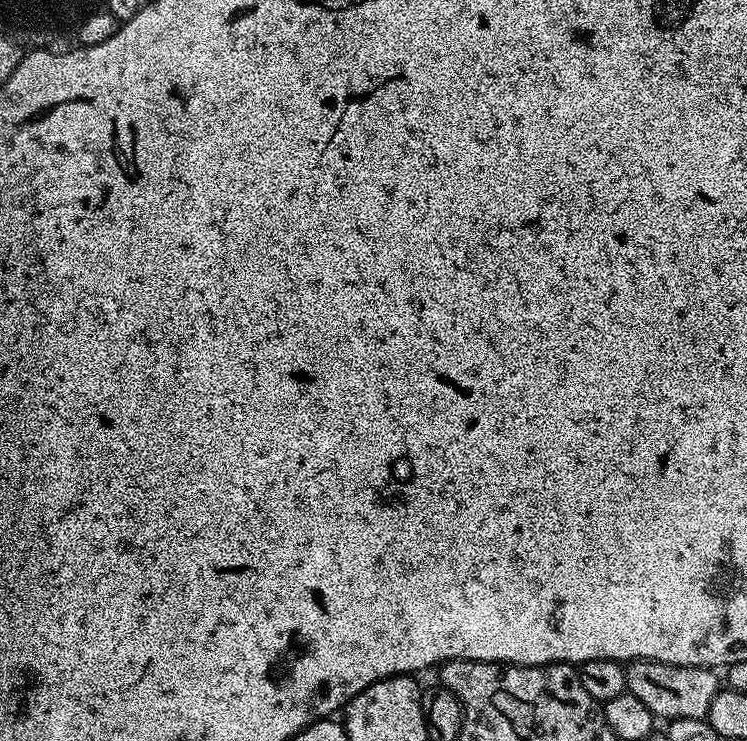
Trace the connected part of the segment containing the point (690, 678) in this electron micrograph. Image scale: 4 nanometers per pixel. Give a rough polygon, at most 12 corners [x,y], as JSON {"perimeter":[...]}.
{"perimeter":[[627,665],[626,691],[661,721],[707,717],[710,668]]}

